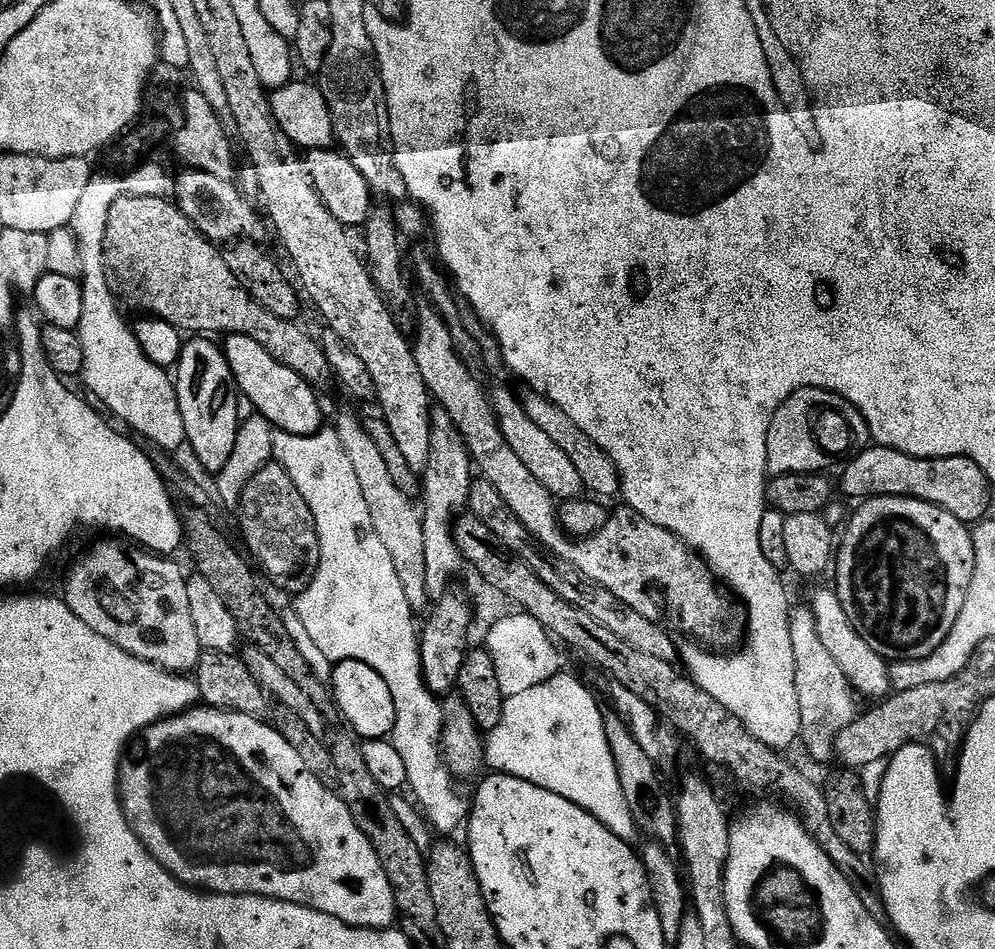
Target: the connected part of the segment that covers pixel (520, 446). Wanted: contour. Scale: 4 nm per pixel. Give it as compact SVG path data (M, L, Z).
M506 388L491 389L490 399L496 421L502 430L502 438L510 442L510 450L514 450L514 455L526 465L526 470L530 470L530 474L534 474L534 478L538 478L538 482L542 482L542 486L546 486L546 490L550 490L550 494L555 496L557 501L583 497L586 489L574 462L570 462L569 456L531 421L521 399Z

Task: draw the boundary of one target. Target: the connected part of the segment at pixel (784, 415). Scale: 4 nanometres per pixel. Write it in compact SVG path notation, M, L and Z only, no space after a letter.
M799 388L774 414L768 431L768 471L777 476L789 476L795 472L827 473L835 460L851 461L858 452L869 447L870 437L864 416L850 402L846 402L836 392L821 388Z

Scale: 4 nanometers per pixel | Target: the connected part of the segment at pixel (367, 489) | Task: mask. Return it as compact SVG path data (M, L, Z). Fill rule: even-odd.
M340 412L336 416L334 431L342 442L346 458L350 458L350 466L354 466L366 510L370 510L370 522L374 522L374 530L378 530L378 538L382 538L382 546L386 546L386 551L390 553L394 570L398 570L398 582L402 582L406 602L410 602L413 613L427 613L430 597L426 590L426 538L421 513L418 508L416 512L409 496L402 494L402 490L394 486L394 478L390 478L390 470L382 458L382 450L378 450L363 419L360 421L352 412Z

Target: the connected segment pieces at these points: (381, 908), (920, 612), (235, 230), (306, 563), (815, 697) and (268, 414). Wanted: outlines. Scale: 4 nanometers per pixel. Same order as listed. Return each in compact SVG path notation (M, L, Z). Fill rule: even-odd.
M207 706L190 708L179 716L164 717L163 720L145 728L139 736L135 737L130 751L121 759L120 801L124 806L128 825L132 828L134 835L144 843L145 850L175 880L201 893L218 896L265 896L267 900L300 904L303 908L313 908L322 914L330 914L330 918L338 918L352 928L388 930L397 923L398 913L390 878L386 878L386 870L382 870L382 862L378 862L378 854L374 854L374 846L370 846L366 834L358 830L358 822L354 822L346 802L335 791L322 786L317 778L306 770L306 765L299 758L298 751L282 738L282 734L272 727L271 723L263 719Z
M869 496L863 502L857 504L860 505L857 506L856 513L853 516L851 513L850 519L843 529L843 531L845 530L844 541L841 544L839 541L838 551L834 556L834 573L836 572L834 587L838 598L850 618L850 622L863 634L866 642L870 642L870 646L878 655L891 658L896 662L902 660L923 662L940 649L942 642L946 642L950 630L954 630L954 622L958 622L958 614L962 614L962 608L966 606L976 566L976 551L974 550L969 525L962 523L958 518L954 518L954 514L950 514L930 502L922 502L909 496Z
M192 170L185 173L185 176L178 180L179 187L174 192L174 203L205 239L211 240L217 246L228 246L243 240L260 240L260 220L252 209L253 201L245 196L232 180L214 178L214 174Z
M273 462L254 474L240 499L238 515L240 532L244 535L243 547L250 556L252 551L251 559L264 567L265 574L282 591L299 594L312 585L320 568L320 539L314 514L281 464Z
M804 606L791 613L790 642L794 642L794 658L796 659L796 685L798 686L798 702L802 714L799 743L817 760L824 764L836 755L836 739L850 722L858 715L857 697L854 695L846 674L834 662L834 657L822 644L818 636L818 626L811 607Z
M228 336L223 341L224 357L230 362L230 370L236 379L236 387L246 398L253 402L255 411L261 416L265 416L272 423L273 429L281 432L288 432L292 436L313 436L315 432L321 431L320 424L320 404L316 401L317 389L306 381L294 370L282 366L261 344L254 342L245 336Z

